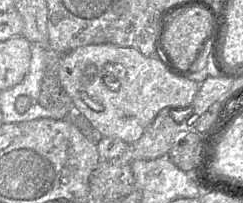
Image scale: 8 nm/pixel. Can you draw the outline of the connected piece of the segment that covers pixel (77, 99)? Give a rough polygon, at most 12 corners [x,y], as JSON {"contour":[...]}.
{"contour":[[90,44],[58,77],[99,137],[136,142],[200,83],[132,47]]}

